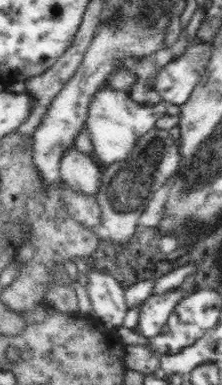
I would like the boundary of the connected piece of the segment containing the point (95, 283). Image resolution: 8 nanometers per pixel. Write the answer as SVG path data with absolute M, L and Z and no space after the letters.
M92 269L89 272L86 290L92 300L94 315L102 320L109 331L115 332L122 326L128 311L124 288L114 277Z

